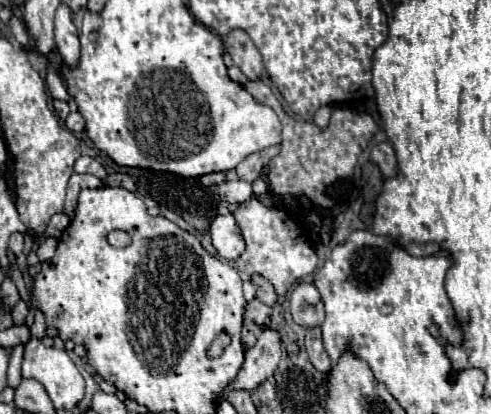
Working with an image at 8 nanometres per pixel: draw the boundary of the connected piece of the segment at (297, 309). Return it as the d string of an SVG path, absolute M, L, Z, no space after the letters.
M301 282L291 292L291 316L299 326L313 328L321 326L325 320L325 310L321 302L321 294L315 284Z

